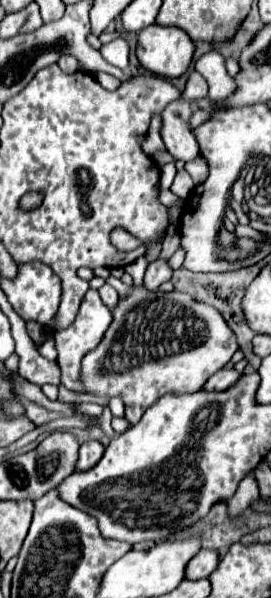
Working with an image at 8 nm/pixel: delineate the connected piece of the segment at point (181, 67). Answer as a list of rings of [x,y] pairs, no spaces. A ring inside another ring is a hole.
[[[151,24],[139,32],[137,58],[145,70],[163,78],[179,78],[191,64],[195,44],[185,30]]]

